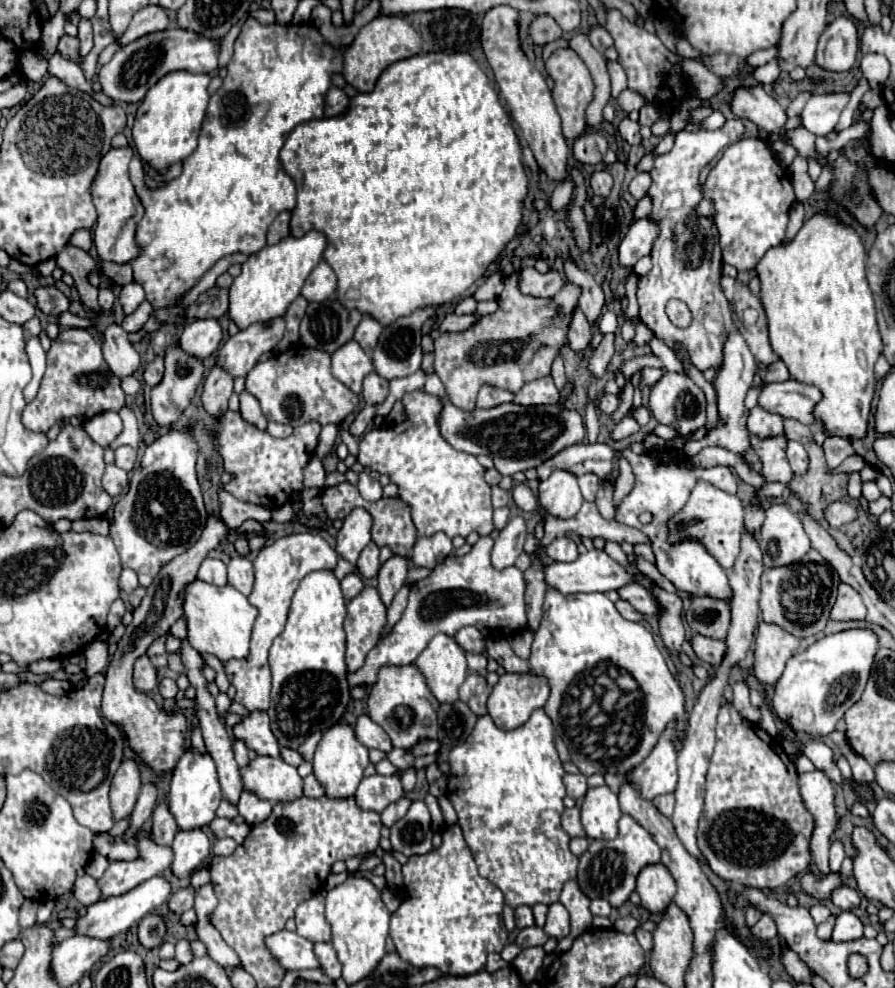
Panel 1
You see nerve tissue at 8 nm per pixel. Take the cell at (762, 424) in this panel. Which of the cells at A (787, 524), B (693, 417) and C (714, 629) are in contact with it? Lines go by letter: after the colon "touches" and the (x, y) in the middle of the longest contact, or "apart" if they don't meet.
A: apart
B: apart
C: apart

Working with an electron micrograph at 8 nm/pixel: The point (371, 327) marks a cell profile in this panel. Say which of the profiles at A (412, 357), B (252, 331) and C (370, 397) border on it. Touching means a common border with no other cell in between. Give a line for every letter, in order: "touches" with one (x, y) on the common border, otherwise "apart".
A: touches (377, 341)
B: apart
C: apart

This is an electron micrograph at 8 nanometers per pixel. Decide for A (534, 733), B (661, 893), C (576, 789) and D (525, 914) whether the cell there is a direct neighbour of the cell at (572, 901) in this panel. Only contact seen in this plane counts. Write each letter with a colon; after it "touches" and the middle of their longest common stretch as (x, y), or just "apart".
A: touches (563, 886)
B: apart
C: apart
D: apart

